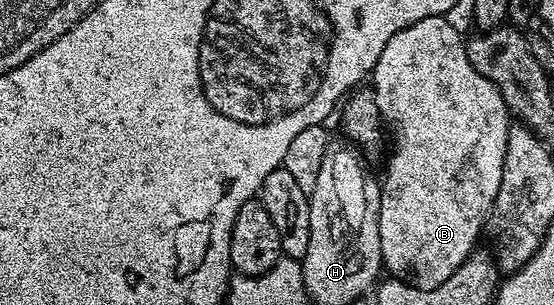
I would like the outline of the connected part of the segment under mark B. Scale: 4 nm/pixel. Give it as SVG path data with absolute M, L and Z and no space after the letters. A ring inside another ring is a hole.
M447 16L443 17L427 17L418 23L414 23L410 27L406 27L402 31L398 31L394 35L394 39L390 39L390 43L386 43L385 49L382 50L382 55L378 55L378 63L372 68L370 74L370 88L376 94L376 102L378 103L378 111L380 112L381 122L386 126L387 132L390 134L390 145L392 141L392 158L388 161L388 170L384 173L384 186L379 186L378 196L380 199L380 214L378 215L378 239L382 243L382 259L384 260L383 268L388 269L393 278L397 281L405 281L408 285L413 285L419 289L433 289L434 287L442 287L442 283L446 283L446 279L450 279L450 275L454 275L454 271L458 271L458 267L462 267L462 263L472 256L477 248L476 240L480 237L480 232L485 232L486 222L489 220L492 204L496 202L498 195L498 187L502 187L502 163L506 159L506 139L508 138L508 126L510 124L510 114L506 103L502 99L502 95L498 91L498 87L494 83L490 83L490 79L486 79L486 75L478 75L478 71L474 71L474 63L470 63L468 58L468 47L465 38L460 38L460 33L454 26L448 22Z

